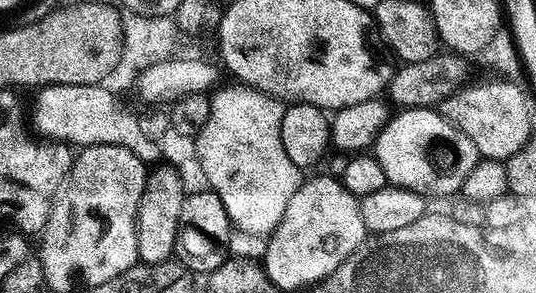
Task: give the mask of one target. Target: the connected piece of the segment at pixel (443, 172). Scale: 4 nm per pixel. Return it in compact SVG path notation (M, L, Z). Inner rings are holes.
M432 107L407 108L397 113L390 115L371 145L386 181L392 187L419 192L426 198L460 193L461 183L479 159L471 138Z

